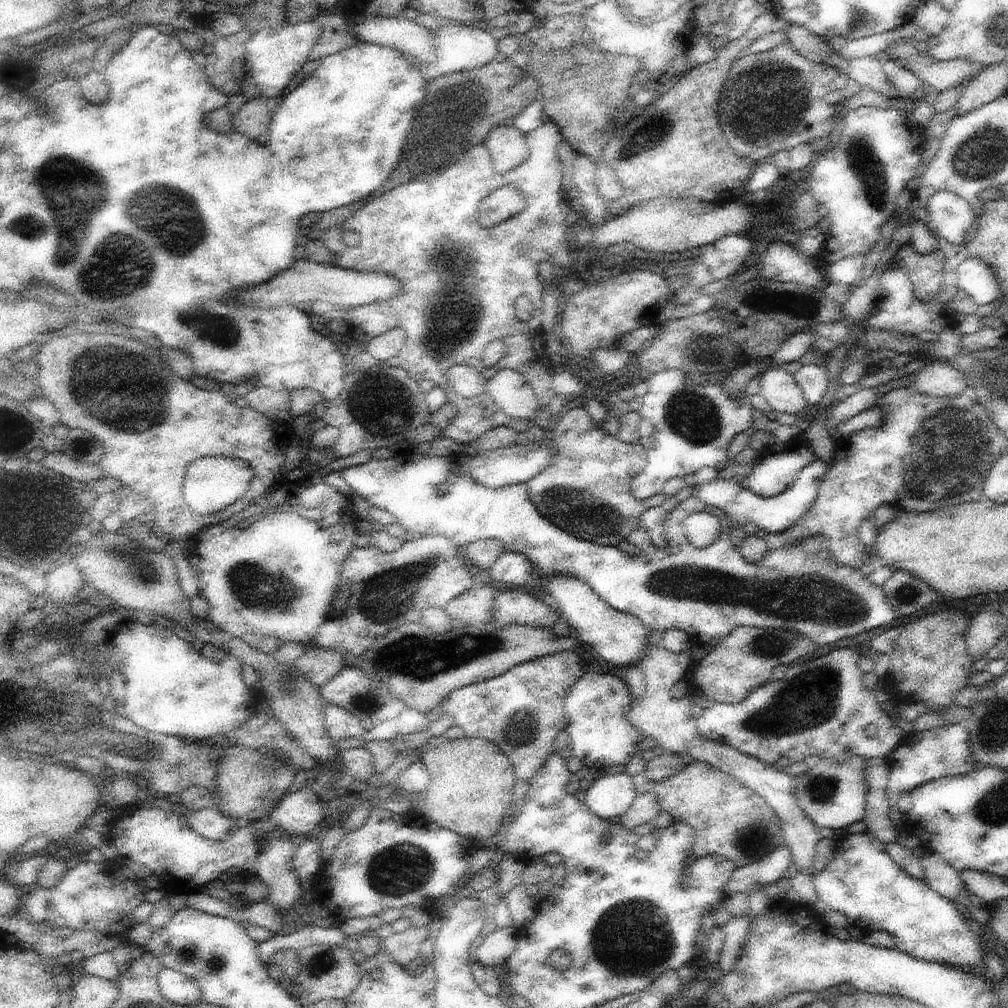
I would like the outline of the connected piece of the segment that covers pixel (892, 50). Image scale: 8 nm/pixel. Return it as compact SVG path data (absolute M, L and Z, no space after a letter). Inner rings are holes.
M901 40L884 50L888 58L896 60L904 68L914 72L928 89L940 93L958 86L968 85L986 66L964 59L935 60L926 53L919 52L913 40Z

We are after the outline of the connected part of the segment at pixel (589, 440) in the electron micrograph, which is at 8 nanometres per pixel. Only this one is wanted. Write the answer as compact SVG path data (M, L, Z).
M567 408L562 420L551 430L540 426L518 433L508 427L492 428L475 441L480 450L496 450L516 444L552 442L556 448L554 460L538 476L527 483L529 496L534 507L552 524L574 534L576 538L596 542L602 546L617 546L626 536L642 527L642 514L666 502L667 496L659 493L647 500L634 497L631 484L645 470L646 448L640 443L624 443L616 435L607 434L587 408Z

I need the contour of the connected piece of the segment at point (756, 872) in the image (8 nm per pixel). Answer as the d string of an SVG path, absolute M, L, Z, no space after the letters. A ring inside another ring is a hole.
M780 844L771 854L764 856L759 862L747 867L737 868L726 883L724 894L746 892L752 894L760 891L762 886L770 886L781 880L792 866L793 857L787 844Z

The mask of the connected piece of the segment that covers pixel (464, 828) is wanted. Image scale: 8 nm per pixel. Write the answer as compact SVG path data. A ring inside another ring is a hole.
M444 735L430 737L428 742L422 748L422 760L427 766L431 781L429 787L422 793L421 796L417 798L415 806L416 810L418 810L418 813L428 820L428 822L435 822L442 829L451 830L453 833L459 834L464 838L476 839L480 842L480 846L482 846L482 844L484 844L488 838L492 838L499 832L500 829L505 827L505 824L507 823L507 817L509 816L513 806L516 804L513 795L513 788L517 782L517 779L512 762L510 762L510 760L504 755L504 752L502 752L502 750L500 750L500 748L498 748L494 742L490 742L490 740L486 740L486 738L466 736L461 739L449 739Z

